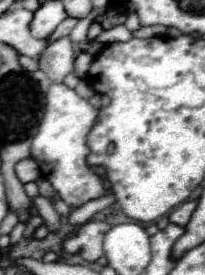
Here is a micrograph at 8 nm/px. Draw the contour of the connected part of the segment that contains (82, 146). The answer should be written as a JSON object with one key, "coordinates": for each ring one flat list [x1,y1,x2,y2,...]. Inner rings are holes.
{"coordinates":[[55,83,49,87,45,115,33,139,31,157,37,161,45,179,53,185,53,189,71,209,77,209,87,201,105,195,103,179,87,165,87,157,89,157,87,135,97,123,97,117,99,117,99,109,95,109,87,99,79,97,67,85]]}

